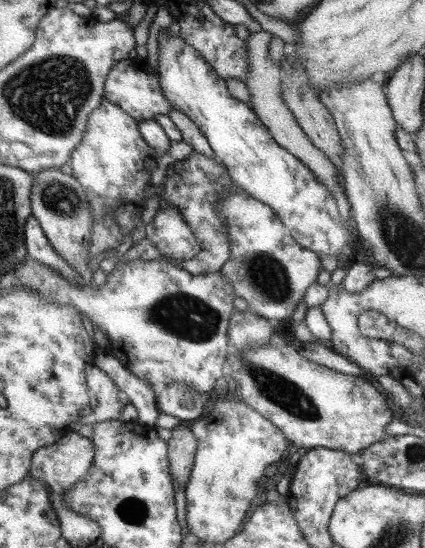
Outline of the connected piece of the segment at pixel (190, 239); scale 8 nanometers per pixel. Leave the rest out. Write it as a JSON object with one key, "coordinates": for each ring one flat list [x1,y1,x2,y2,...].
{"coordinates":[[178,207,160,208,150,222,144,224,146,237,162,254,178,260,190,260,201,251,198,239,194,236,190,225,182,218]]}

